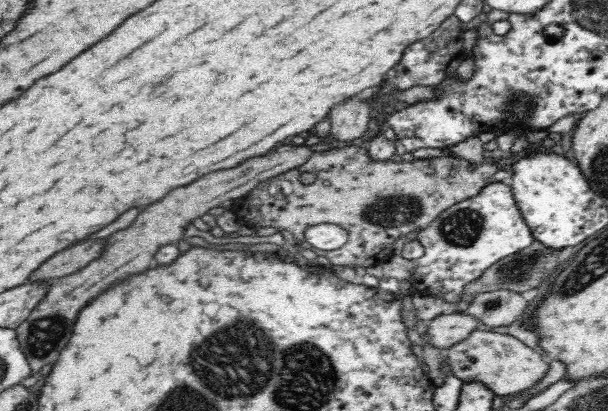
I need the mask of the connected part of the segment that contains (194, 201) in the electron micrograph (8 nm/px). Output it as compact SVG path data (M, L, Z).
M306 144L284 145L274 149L270 155L246 161L244 165L236 169L204 175L192 185L174 189L160 201L140 211L132 227L113 233L107 238L106 247L100 259L91 261L86 267L58 279L48 289L46 297L30 312L28 320L24 320L24 323L17 327L20 346L32 366L32 373L40 370L46 363L55 363L59 352L64 349L68 339L71 339L74 321L78 319L80 311L88 303L98 299L104 291L108 291L116 283L124 283L130 277L150 269L154 265L154 256L158 249L164 245L177 246L179 241L185 239L186 229L194 219L201 218L212 207L228 206L233 201L251 193L262 181L304 165L314 153L315 151Z

